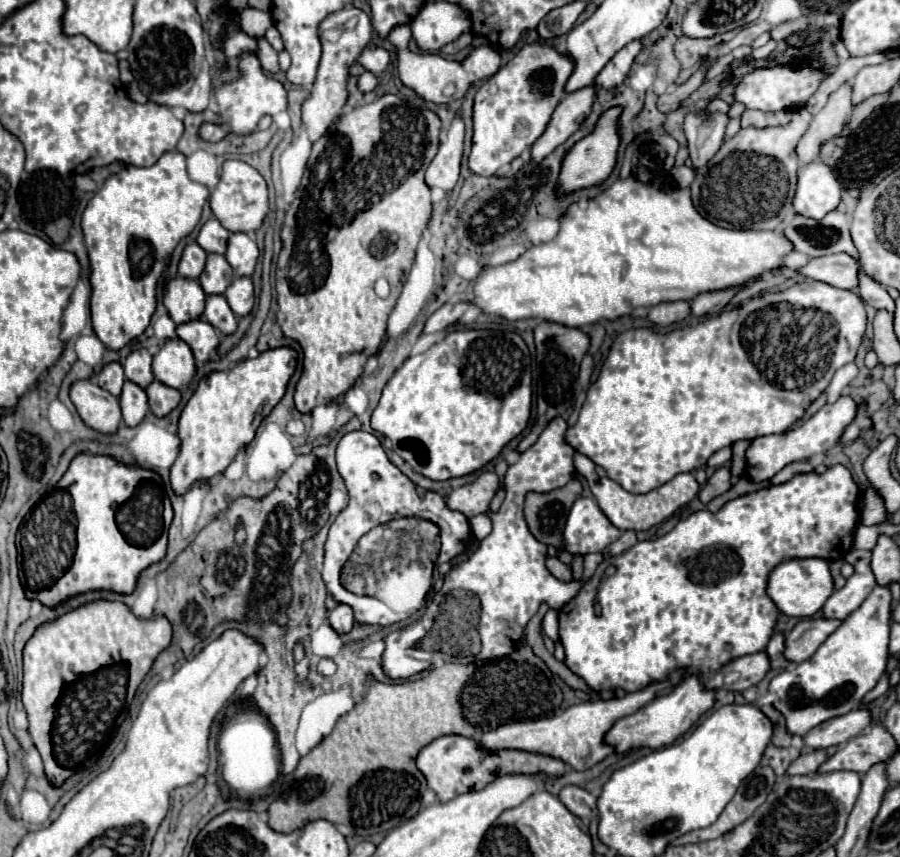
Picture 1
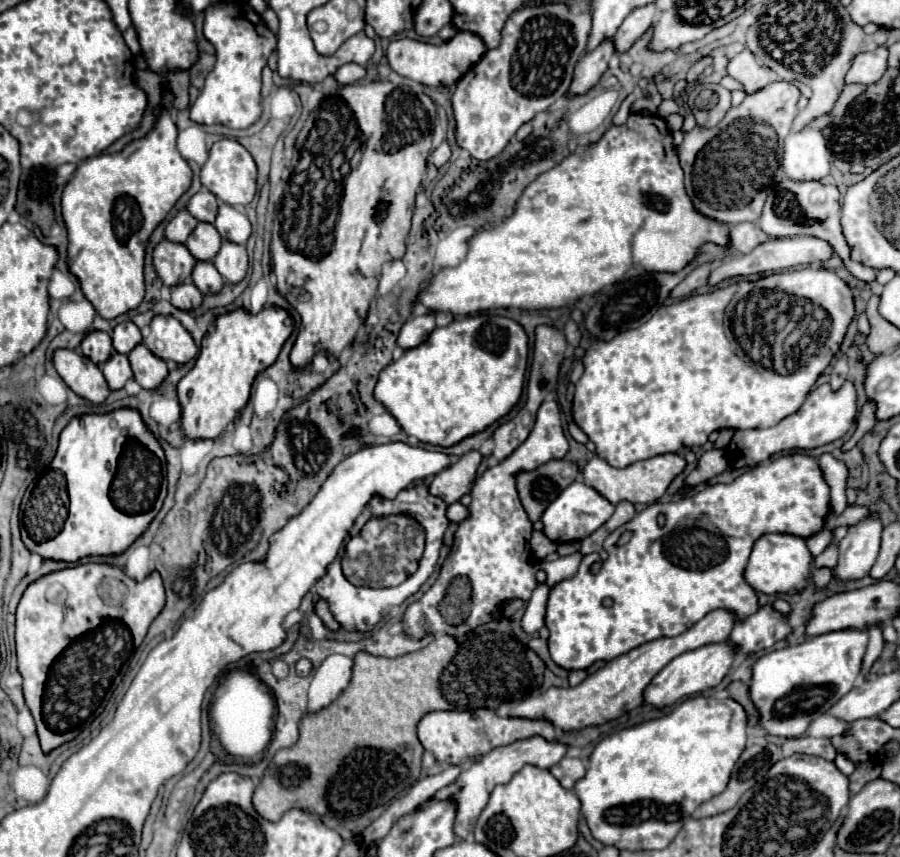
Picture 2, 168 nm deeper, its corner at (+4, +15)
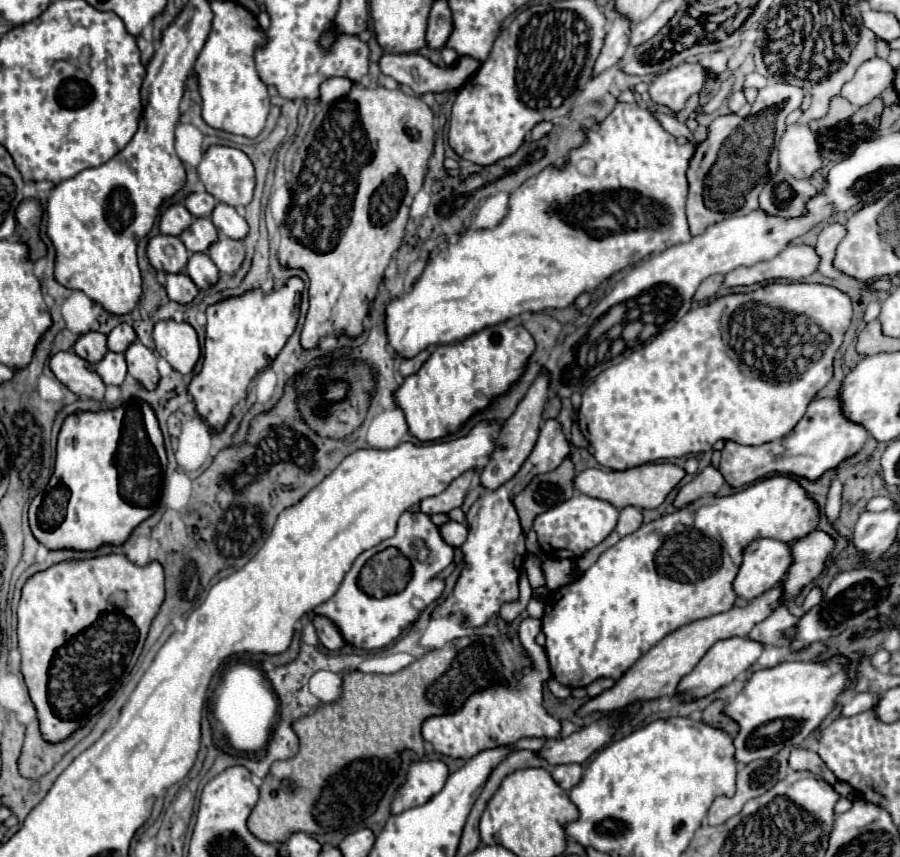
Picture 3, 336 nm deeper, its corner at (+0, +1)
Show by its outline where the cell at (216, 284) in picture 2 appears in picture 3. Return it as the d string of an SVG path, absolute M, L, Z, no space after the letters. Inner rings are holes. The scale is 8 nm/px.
M191 254L185 274L189 274L189 278L195 282L195 286L199 290L205 290L205 288L217 284L217 280L219 280L219 270L207 254Z

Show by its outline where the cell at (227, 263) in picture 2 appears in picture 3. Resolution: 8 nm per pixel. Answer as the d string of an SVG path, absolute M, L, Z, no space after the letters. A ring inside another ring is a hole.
M219 238L209 248L209 258L215 262L221 274L235 274L245 260L245 244L241 240Z

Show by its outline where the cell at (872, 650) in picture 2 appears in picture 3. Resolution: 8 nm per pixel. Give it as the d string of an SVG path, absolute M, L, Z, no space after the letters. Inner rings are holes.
M859 692L851 698L851 702L847 702L843 706L843 716L853 716L853 714L859 714L859 712L865 712L869 710L871 706L875 706L879 702L879 694L865 694L865 692Z

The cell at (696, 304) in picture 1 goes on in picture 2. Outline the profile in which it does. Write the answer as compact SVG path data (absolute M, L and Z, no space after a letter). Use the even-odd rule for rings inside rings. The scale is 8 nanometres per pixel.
M793 236L793 238L775 238L759 244L753 252L745 256L733 256L729 260L713 264L709 284L715 286L727 278L733 276L749 276L749 274L765 274L765 272L775 272L775 270L787 270L793 266L803 266L803 264L823 264L829 256L833 254L833 248L829 242L813 236Z

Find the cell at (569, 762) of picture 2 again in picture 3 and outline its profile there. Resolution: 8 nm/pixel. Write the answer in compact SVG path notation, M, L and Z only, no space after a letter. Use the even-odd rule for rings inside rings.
M563 764L563 766L555 766L551 770L551 776L553 780L565 790L569 792L573 786L577 786L577 782L581 782L581 774L583 774L583 768L579 764Z

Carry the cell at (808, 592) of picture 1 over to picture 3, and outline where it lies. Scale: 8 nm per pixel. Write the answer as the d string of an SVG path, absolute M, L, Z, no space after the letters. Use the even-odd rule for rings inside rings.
M771 538L751 542L745 548L741 570L733 582L737 596L753 600L757 594L765 594L765 590L779 586L779 582L785 580L789 562L793 562L789 550L789 544Z

